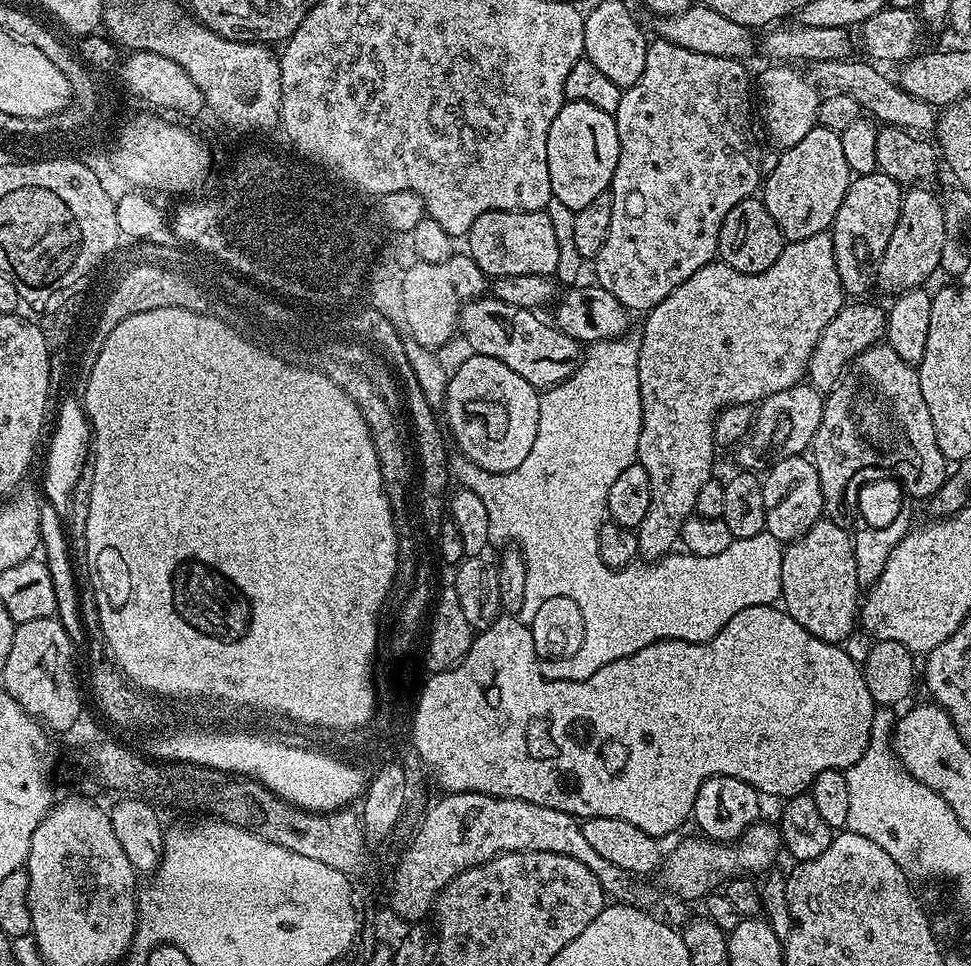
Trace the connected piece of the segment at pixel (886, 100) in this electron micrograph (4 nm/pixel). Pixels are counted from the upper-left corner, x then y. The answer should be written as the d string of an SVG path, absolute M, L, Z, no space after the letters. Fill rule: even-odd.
M856 59L813 63L810 68L811 79L829 93L841 92L854 98L854 102L858 102L865 113L873 112L868 114L875 117L881 125L903 128L913 134L928 134L935 129L938 112L933 105L926 103L922 98L914 98L905 88L900 87L893 77L891 80L890 77L883 76L876 69L879 67L875 63L867 59L864 59L865 61Z

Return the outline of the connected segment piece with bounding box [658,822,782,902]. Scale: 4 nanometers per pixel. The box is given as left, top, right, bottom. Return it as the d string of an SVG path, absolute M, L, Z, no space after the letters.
M757 822L735 842L721 842L707 838L684 840L672 853L663 857L658 869L658 877L671 895L679 896L685 902L703 901L719 886L737 879L738 874L767 873L773 867L776 855L781 855L782 841L780 833L765 822Z

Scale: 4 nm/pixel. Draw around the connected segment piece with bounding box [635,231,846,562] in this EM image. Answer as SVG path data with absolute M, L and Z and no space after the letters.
M831 231L819 232L810 238L802 238L785 243L784 249L778 255L778 260L769 269L756 274L742 274L732 269L723 262L713 262L702 266L682 286L678 286L658 306L643 317L644 333L638 336L638 386L640 387L640 405L642 406L642 422L638 434L638 450L636 459L646 470L650 477L650 506L646 509L646 518L642 518L639 528L635 529L639 555L645 561L655 562L663 556L669 555L672 548L681 543L680 531L685 522L693 516L698 502L698 493L702 486L713 479L712 463L716 460L718 445L714 438L714 426L716 425L716 414L731 404L746 404L749 406L759 405L761 400L766 399L770 394L778 394L778 390L786 390L790 386L801 383L808 371L808 363L814 354L814 346L818 346L818 338L822 338L822 330L830 326L830 318L838 314L838 310L846 303L846 293L842 282L838 278L838 266L834 254L834 242Z

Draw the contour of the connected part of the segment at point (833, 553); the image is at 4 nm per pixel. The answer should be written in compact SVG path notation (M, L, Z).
M821 518L817 524L810 526L806 534L791 541L784 548L782 558L782 607L785 612L798 622L814 638L822 638L822 642L843 645L858 628L858 605L862 600L862 589L858 582L858 570L854 570L854 550L849 529L838 526L833 520Z

